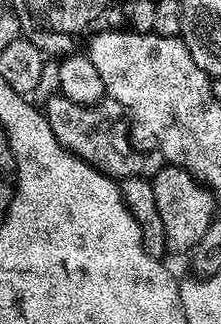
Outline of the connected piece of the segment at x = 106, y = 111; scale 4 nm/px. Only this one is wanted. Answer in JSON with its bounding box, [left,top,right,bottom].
[43,94,167,181]

